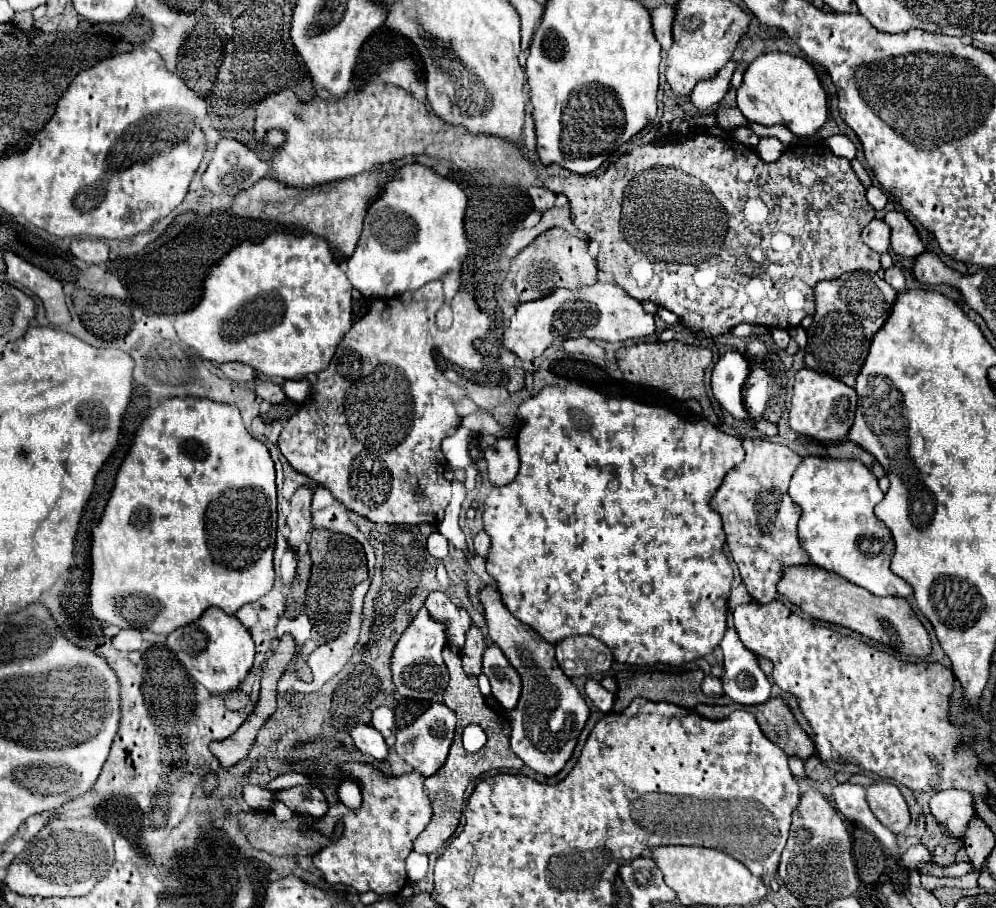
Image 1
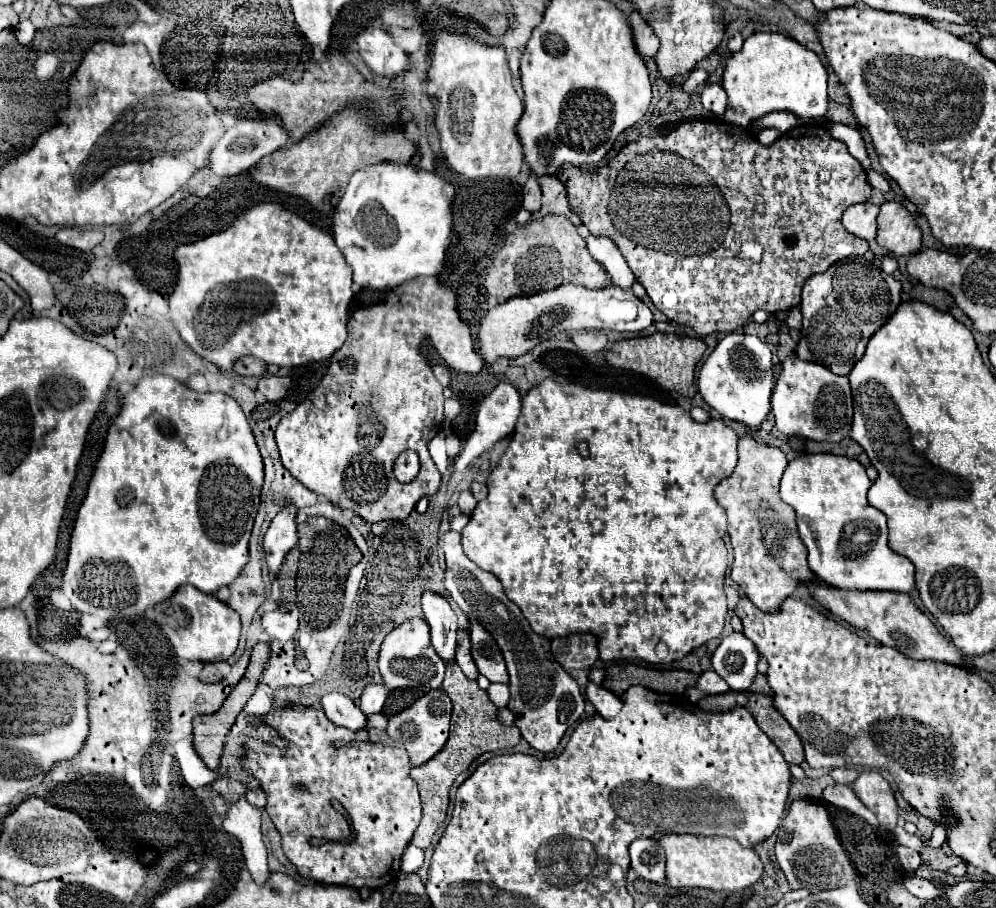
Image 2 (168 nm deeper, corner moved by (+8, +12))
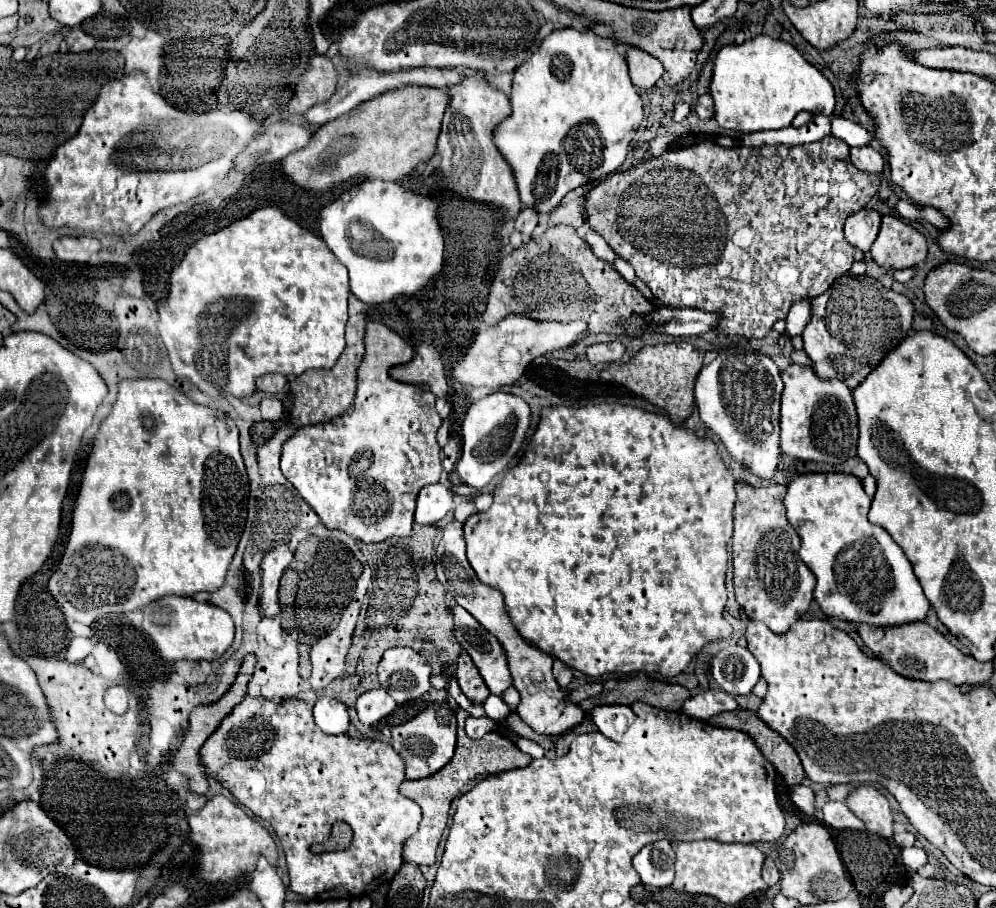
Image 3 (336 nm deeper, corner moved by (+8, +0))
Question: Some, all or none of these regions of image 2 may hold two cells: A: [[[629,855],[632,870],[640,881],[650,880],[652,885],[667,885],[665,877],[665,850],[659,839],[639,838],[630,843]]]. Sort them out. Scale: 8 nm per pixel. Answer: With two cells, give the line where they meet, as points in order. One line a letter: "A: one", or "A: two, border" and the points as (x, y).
A: one

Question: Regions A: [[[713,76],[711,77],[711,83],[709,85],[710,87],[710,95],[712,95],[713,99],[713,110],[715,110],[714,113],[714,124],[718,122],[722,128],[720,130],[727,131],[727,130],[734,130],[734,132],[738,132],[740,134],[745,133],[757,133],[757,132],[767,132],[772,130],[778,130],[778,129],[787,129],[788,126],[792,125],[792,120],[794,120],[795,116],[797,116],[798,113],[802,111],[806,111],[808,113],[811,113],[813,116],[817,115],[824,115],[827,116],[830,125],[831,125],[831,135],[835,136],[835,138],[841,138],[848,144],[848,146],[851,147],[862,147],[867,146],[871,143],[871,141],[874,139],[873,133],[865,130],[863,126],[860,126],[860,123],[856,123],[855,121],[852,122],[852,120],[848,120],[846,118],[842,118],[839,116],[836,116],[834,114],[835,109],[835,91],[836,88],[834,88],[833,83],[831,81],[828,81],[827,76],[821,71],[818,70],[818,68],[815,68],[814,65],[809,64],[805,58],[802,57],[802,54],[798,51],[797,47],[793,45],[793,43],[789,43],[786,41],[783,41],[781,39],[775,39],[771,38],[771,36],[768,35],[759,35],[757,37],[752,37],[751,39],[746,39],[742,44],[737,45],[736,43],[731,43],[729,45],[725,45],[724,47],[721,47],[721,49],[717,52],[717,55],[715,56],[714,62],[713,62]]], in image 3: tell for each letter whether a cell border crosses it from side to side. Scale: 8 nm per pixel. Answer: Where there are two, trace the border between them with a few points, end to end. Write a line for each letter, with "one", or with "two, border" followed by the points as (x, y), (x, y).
A: one

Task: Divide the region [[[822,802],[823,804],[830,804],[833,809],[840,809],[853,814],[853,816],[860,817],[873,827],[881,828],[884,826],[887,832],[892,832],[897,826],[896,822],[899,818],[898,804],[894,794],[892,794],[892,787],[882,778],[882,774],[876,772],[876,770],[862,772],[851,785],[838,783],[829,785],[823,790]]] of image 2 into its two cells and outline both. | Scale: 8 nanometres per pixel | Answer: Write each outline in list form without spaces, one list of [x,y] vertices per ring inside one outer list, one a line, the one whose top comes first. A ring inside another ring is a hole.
[[[876,770],[862,772],[851,785],[860,802],[876,816],[879,828],[884,826],[885,831],[892,832],[899,818],[898,804],[882,774]]]
[[[833,783],[823,790],[823,804],[830,804],[833,809],[846,811],[860,817],[873,827],[879,827],[876,816],[856,797],[852,785]]]

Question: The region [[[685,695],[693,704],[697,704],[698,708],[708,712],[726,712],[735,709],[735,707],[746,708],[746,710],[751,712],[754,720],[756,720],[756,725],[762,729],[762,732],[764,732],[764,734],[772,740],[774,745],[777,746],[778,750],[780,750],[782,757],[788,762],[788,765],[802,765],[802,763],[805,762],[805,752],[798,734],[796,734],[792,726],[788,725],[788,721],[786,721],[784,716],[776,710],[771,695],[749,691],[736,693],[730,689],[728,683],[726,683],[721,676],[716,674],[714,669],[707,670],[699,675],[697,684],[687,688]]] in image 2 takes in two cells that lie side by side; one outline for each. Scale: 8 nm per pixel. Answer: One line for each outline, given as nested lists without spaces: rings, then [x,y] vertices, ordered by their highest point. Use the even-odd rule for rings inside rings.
[[[712,669],[699,675],[697,684],[687,688],[685,695],[693,704],[697,704],[706,696],[725,694],[725,692],[730,692],[730,686]]]
[[[730,689],[730,692],[725,692],[725,694],[702,698],[698,701],[697,706],[698,708],[701,708],[701,710],[708,712],[726,712],[735,709],[735,707],[746,708],[746,710],[751,712],[754,720],[756,720],[756,725],[762,729],[762,732],[764,732],[764,734],[772,740],[774,745],[777,746],[778,750],[780,750],[782,757],[788,762],[788,765],[802,765],[802,763],[805,762],[805,752],[798,734],[796,734],[796,731],[794,731],[792,726],[788,725],[788,721],[786,721],[784,716],[776,710],[771,695],[749,691],[736,693]]]

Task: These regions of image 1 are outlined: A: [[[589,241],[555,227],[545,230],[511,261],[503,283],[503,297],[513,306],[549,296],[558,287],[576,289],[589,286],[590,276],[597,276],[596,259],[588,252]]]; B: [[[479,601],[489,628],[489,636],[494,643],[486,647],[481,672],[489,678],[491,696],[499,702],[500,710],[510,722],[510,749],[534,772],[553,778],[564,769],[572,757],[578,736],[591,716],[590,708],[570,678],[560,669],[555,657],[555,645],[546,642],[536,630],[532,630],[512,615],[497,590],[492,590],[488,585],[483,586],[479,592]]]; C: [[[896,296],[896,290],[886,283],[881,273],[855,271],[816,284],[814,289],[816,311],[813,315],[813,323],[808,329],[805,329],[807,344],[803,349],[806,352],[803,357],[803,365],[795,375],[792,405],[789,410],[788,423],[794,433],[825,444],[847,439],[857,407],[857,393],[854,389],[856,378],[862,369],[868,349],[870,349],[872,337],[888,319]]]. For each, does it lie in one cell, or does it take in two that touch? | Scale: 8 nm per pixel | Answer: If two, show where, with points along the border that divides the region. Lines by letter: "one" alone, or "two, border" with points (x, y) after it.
A: one
B: two, border (494, 644), (501, 649), (521, 680), (517, 703), (504, 712)
C: two, border (802, 365), (815, 369), (818, 372), (827, 373), (853, 387)

